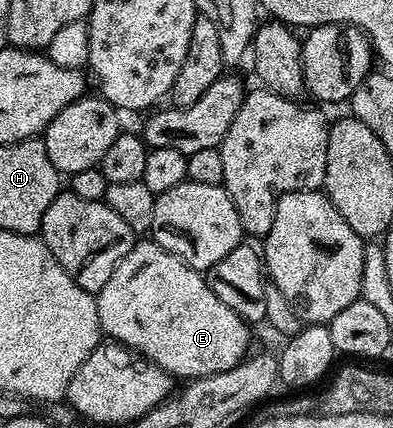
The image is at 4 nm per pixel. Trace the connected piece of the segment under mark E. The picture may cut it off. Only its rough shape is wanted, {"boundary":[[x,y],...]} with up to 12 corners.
{"boundary":[[142,238],[96,293],[109,339],[197,378],[247,359],[251,325]]}

